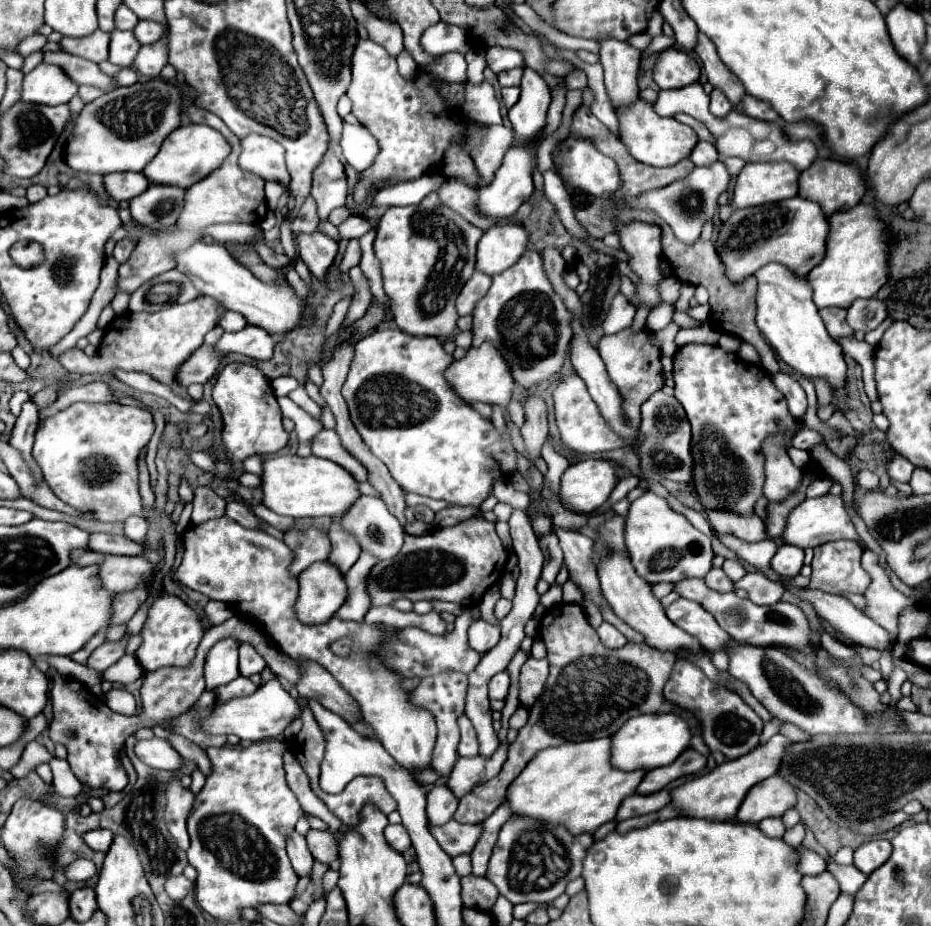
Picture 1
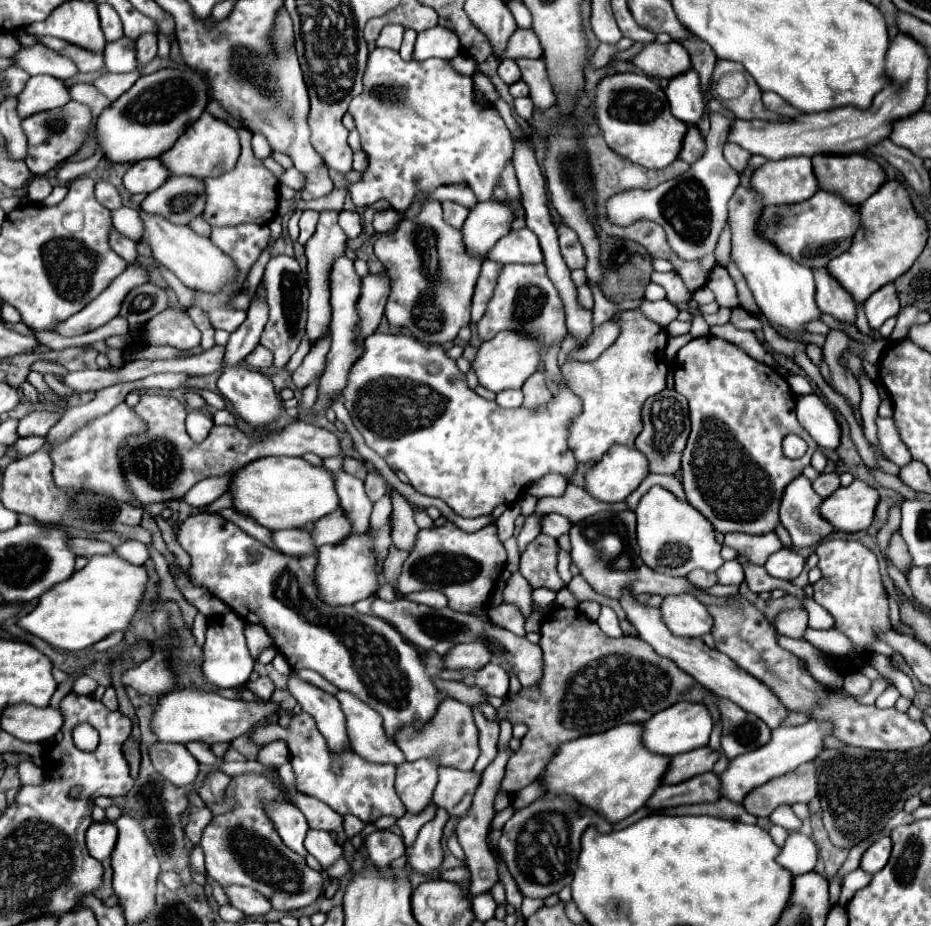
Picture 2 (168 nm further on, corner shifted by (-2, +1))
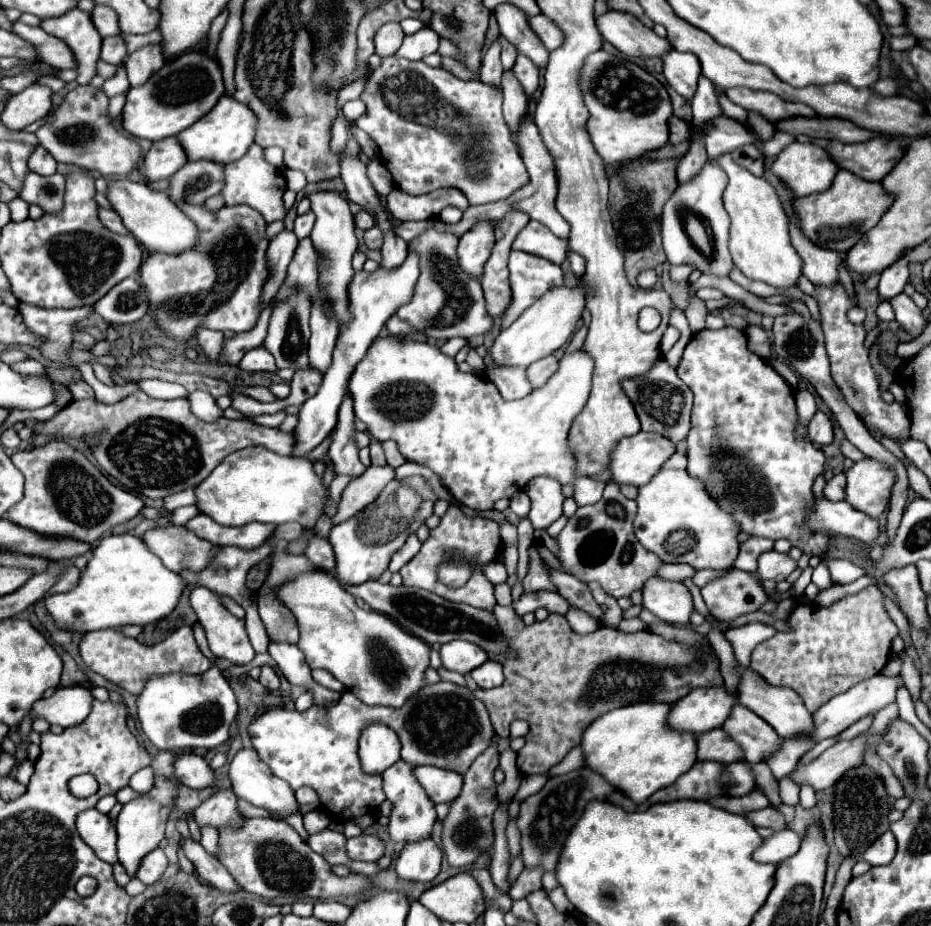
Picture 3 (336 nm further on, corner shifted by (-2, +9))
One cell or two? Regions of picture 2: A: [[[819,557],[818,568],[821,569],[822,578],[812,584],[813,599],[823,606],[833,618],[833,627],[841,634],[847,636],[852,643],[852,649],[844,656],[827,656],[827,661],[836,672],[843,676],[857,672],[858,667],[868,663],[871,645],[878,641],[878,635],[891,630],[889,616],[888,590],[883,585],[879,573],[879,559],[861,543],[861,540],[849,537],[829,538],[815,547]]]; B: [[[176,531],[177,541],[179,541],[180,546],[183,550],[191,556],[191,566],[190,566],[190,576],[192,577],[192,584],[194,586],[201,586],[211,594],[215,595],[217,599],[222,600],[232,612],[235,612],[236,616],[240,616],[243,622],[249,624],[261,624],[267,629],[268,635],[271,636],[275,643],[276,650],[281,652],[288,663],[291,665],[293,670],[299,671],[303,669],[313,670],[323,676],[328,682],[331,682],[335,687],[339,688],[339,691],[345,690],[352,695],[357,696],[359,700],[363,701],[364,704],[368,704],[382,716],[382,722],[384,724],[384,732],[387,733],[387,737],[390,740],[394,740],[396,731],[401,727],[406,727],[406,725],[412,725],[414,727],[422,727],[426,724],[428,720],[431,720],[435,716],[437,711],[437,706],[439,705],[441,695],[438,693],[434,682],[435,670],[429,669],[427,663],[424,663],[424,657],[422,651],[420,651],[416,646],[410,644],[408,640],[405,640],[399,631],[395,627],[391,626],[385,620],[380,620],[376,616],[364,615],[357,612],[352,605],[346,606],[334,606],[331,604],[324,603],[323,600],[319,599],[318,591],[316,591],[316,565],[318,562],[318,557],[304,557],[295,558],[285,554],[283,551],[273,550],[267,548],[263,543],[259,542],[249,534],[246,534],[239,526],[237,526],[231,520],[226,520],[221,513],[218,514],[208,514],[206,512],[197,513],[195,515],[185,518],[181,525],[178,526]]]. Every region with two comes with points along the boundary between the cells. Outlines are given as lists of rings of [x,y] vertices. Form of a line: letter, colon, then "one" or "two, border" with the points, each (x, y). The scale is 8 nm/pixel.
A: one
B: one

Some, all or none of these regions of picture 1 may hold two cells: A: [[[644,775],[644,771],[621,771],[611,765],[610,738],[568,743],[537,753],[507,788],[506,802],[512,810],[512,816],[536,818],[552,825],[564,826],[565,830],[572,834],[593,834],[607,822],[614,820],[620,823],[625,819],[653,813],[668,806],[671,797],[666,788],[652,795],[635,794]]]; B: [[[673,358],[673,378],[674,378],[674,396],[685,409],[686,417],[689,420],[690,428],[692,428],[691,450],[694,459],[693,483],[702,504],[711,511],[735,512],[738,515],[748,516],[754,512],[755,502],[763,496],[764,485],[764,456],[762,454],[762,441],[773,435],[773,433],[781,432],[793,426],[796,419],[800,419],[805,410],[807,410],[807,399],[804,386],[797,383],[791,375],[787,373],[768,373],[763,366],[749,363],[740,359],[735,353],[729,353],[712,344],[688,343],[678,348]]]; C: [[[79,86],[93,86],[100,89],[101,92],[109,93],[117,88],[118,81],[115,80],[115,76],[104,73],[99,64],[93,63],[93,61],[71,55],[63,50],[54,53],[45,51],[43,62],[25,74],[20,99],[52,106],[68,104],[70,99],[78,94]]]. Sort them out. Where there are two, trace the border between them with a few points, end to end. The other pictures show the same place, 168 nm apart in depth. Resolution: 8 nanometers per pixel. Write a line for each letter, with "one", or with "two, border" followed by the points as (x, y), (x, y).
A: two, border (634, 794), (630, 794), (618, 806), (614, 820)
B: two, border (770, 374), (770, 381), (783, 395), (788, 413), (794, 419)
C: two, border (43, 62), (60, 66), (78, 86)

